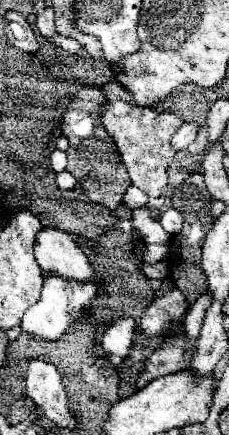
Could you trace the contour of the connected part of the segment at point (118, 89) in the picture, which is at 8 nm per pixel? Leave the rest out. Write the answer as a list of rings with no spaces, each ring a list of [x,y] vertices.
[[[113,82],[113,84],[109,84],[109,86],[103,86],[103,94],[105,94],[105,96],[111,96],[111,98],[125,98],[125,102],[135,104],[133,98],[129,98],[129,90],[125,90],[123,86],[119,86],[117,82]]]

